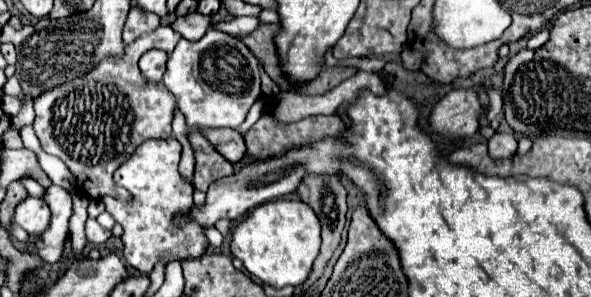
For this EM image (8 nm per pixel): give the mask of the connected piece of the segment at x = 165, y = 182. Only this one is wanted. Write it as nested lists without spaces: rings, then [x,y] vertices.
[[[176,138],[146,140],[114,172],[114,184],[124,186],[128,192],[132,192],[134,200],[130,204],[124,204],[112,196],[102,196],[106,210],[124,228],[122,234],[124,260],[132,268],[146,274],[150,274],[158,258],[164,258],[166,262],[198,258],[204,254],[208,246],[202,228],[196,228],[196,224],[186,224],[184,228],[172,228],[172,216],[176,212],[186,212],[186,208],[192,208],[192,192],[194,192],[194,186],[188,180],[184,180],[178,172],[180,152],[182,146]]]

